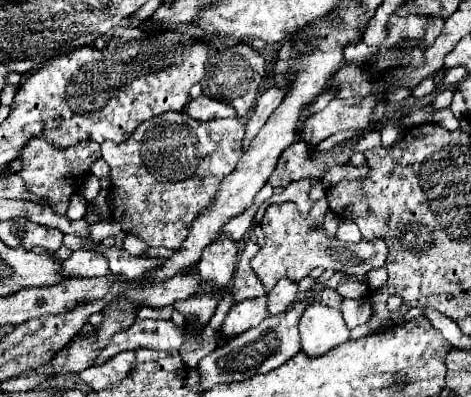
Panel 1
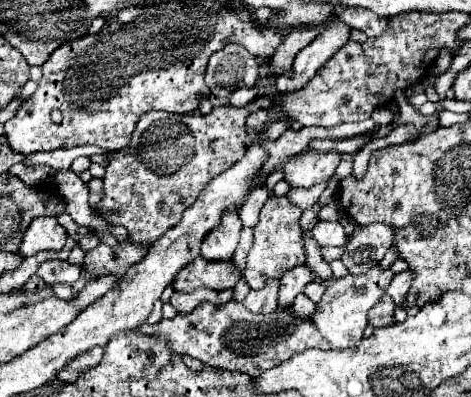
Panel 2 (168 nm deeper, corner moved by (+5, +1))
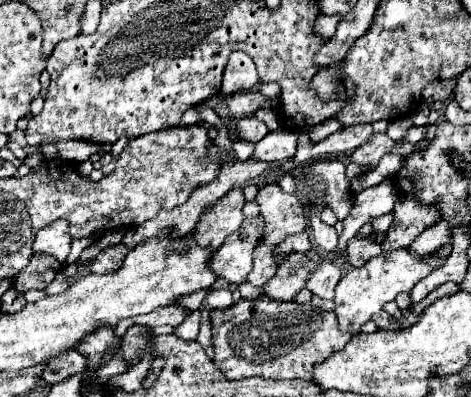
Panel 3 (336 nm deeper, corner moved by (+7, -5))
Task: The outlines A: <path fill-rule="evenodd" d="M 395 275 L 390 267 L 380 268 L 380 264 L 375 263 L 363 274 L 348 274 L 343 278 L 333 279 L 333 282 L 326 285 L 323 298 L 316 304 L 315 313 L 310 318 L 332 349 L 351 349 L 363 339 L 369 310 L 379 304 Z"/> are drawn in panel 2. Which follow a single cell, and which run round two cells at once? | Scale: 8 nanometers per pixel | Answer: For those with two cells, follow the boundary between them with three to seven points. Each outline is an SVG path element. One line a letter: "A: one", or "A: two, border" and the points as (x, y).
A: one

